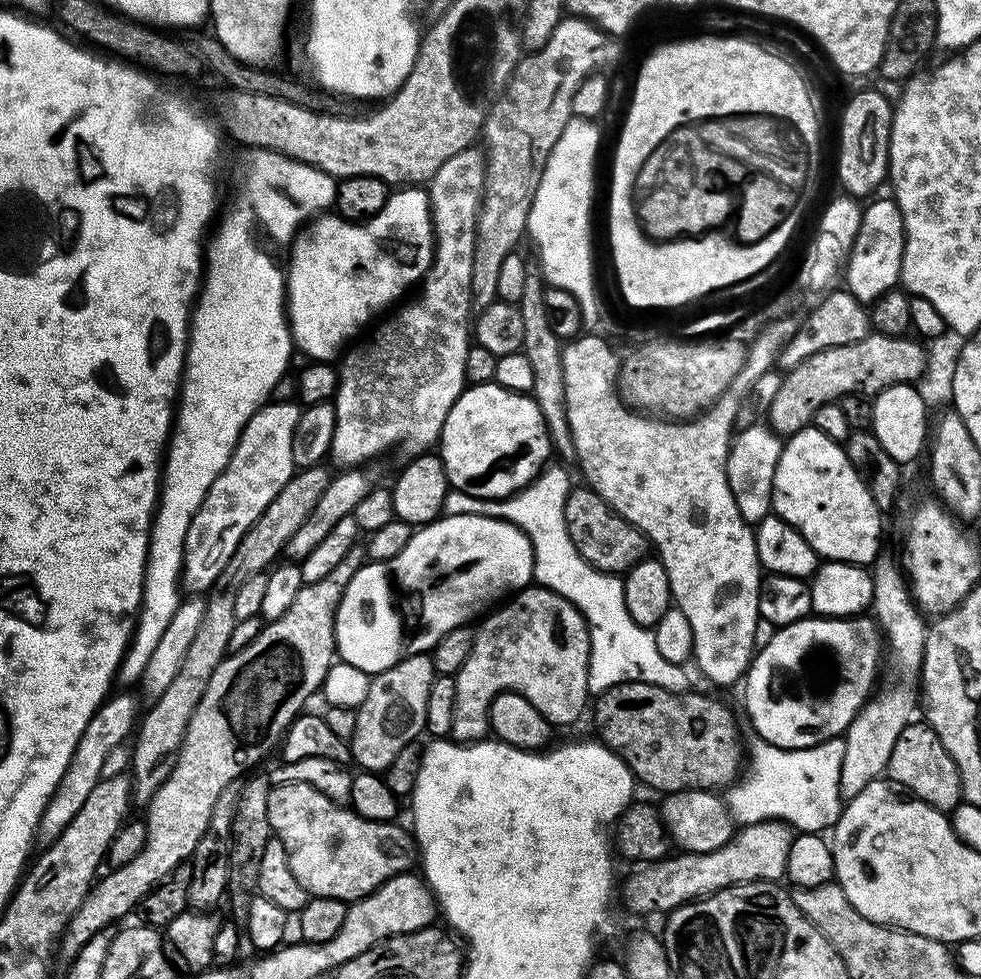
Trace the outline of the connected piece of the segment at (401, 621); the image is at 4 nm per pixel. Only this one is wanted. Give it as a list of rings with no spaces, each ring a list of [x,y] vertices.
[[[441,515],[431,524],[413,531],[410,542],[406,542],[406,546],[394,558],[361,563],[359,570],[344,587],[335,610],[336,656],[343,663],[371,673],[397,655],[395,652],[407,636],[424,632],[428,646],[435,646],[450,630],[465,627],[472,622],[468,620],[475,621],[485,609],[495,605],[501,598],[533,583],[532,543],[516,525],[498,516],[456,515],[460,516]]]

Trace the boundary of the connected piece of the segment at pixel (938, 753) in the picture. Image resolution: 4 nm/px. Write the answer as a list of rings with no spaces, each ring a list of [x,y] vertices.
[[[910,722],[905,726],[902,734],[898,734],[898,742],[894,742],[894,750],[888,752],[887,779],[897,789],[905,788],[900,790],[909,797],[921,800],[923,804],[941,810],[951,810],[962,796],[958,766],[954,758],[950,758],[946,746],[942,746],[938,734],[934,734],[932,727],[926,722],[916,723]]]

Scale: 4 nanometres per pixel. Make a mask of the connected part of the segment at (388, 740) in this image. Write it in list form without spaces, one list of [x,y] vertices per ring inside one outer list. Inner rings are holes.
[[[431,655],[408,656],[405,660],[399,660],[397,659],[395,663],[388,666],[393,666],[393,668],[385,667],[369,679],[370,696],[366,696],[363,702],[360,703],[359,708],[362,710],[362,714],[354,714],[354,722],[366,720],[368,726],[378,728],[376,742],[370,748],[362,748],[362,752],[350,750],[351,759],[365,772],[387,773],[389,765],[394,763],[401,747],[413,743],[417,739],[416,735],[420,731],[423,733],[428,723],[428,695],[434,679]],[[360,754],[370,754],[370,758],[366,760]]]

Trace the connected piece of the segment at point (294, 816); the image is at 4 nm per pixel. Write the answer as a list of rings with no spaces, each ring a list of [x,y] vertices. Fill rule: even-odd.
[[[280,782],[269,794],[269,826],[274,835],[280,839],[286,850],[286,858],[290,862],[290,870],[294,870],[294,878],[302,882],[309,897],[325,896],[345,902],[363,900],[375,892],[380,885],[401,875],[400,860],[396,856],[394,836],[396,827],[390,822],[362,822],[355,810],[343,804],[335,804],[326,794],[308,784]]]

